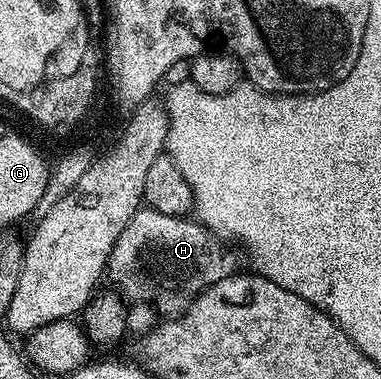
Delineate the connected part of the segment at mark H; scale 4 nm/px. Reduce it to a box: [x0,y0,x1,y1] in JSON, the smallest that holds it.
[106,208,236,300]

